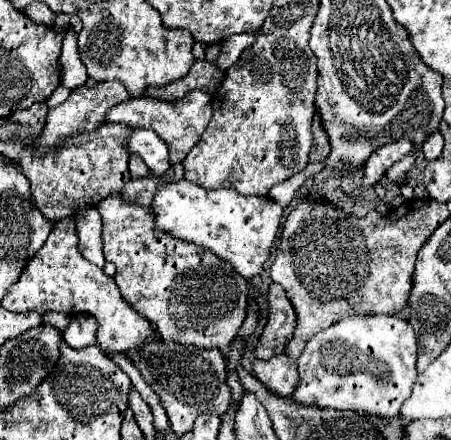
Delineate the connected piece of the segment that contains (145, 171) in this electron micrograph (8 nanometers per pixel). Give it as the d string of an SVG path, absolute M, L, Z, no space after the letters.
M132 155L132 157L130 157L128 167L130 167L130 175L132 175L132 179L140 179L140 177L150 175L148 165L144 165L144 161L142 161L140 157L136 157L136 155Z

